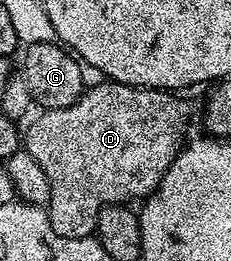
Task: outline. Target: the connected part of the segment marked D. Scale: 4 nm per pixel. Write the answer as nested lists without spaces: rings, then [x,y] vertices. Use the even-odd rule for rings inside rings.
[[[108,79],[102,80],[102,85],[90,84],[82,92],[81,98],[75,104],[69,105],[66,109],[46,109],[40,115],[38,121],[33,121],[29,125],[29,130],[24,130],[23,147],[28,153],[36,159],[39,167],[47,171],[47,183],[51,183],[51,199],[47,206],[49,222],[51,227],[57,232],[59,237],[87,237],[96,230],[97,216],[102,209],[106,207],[117,207],[122,203],[133,203],[136,197],[140,199],[148,198],[156,194],[158,185],[161,184],[163,175],[171,167],[171,163],[177,158],[179,150],[182,148],[181,141],[181,109],[177,106],[177,101],[172,92],[162,91],[159,89],[139,89],[136,85],[124,85],[118,81]]]

